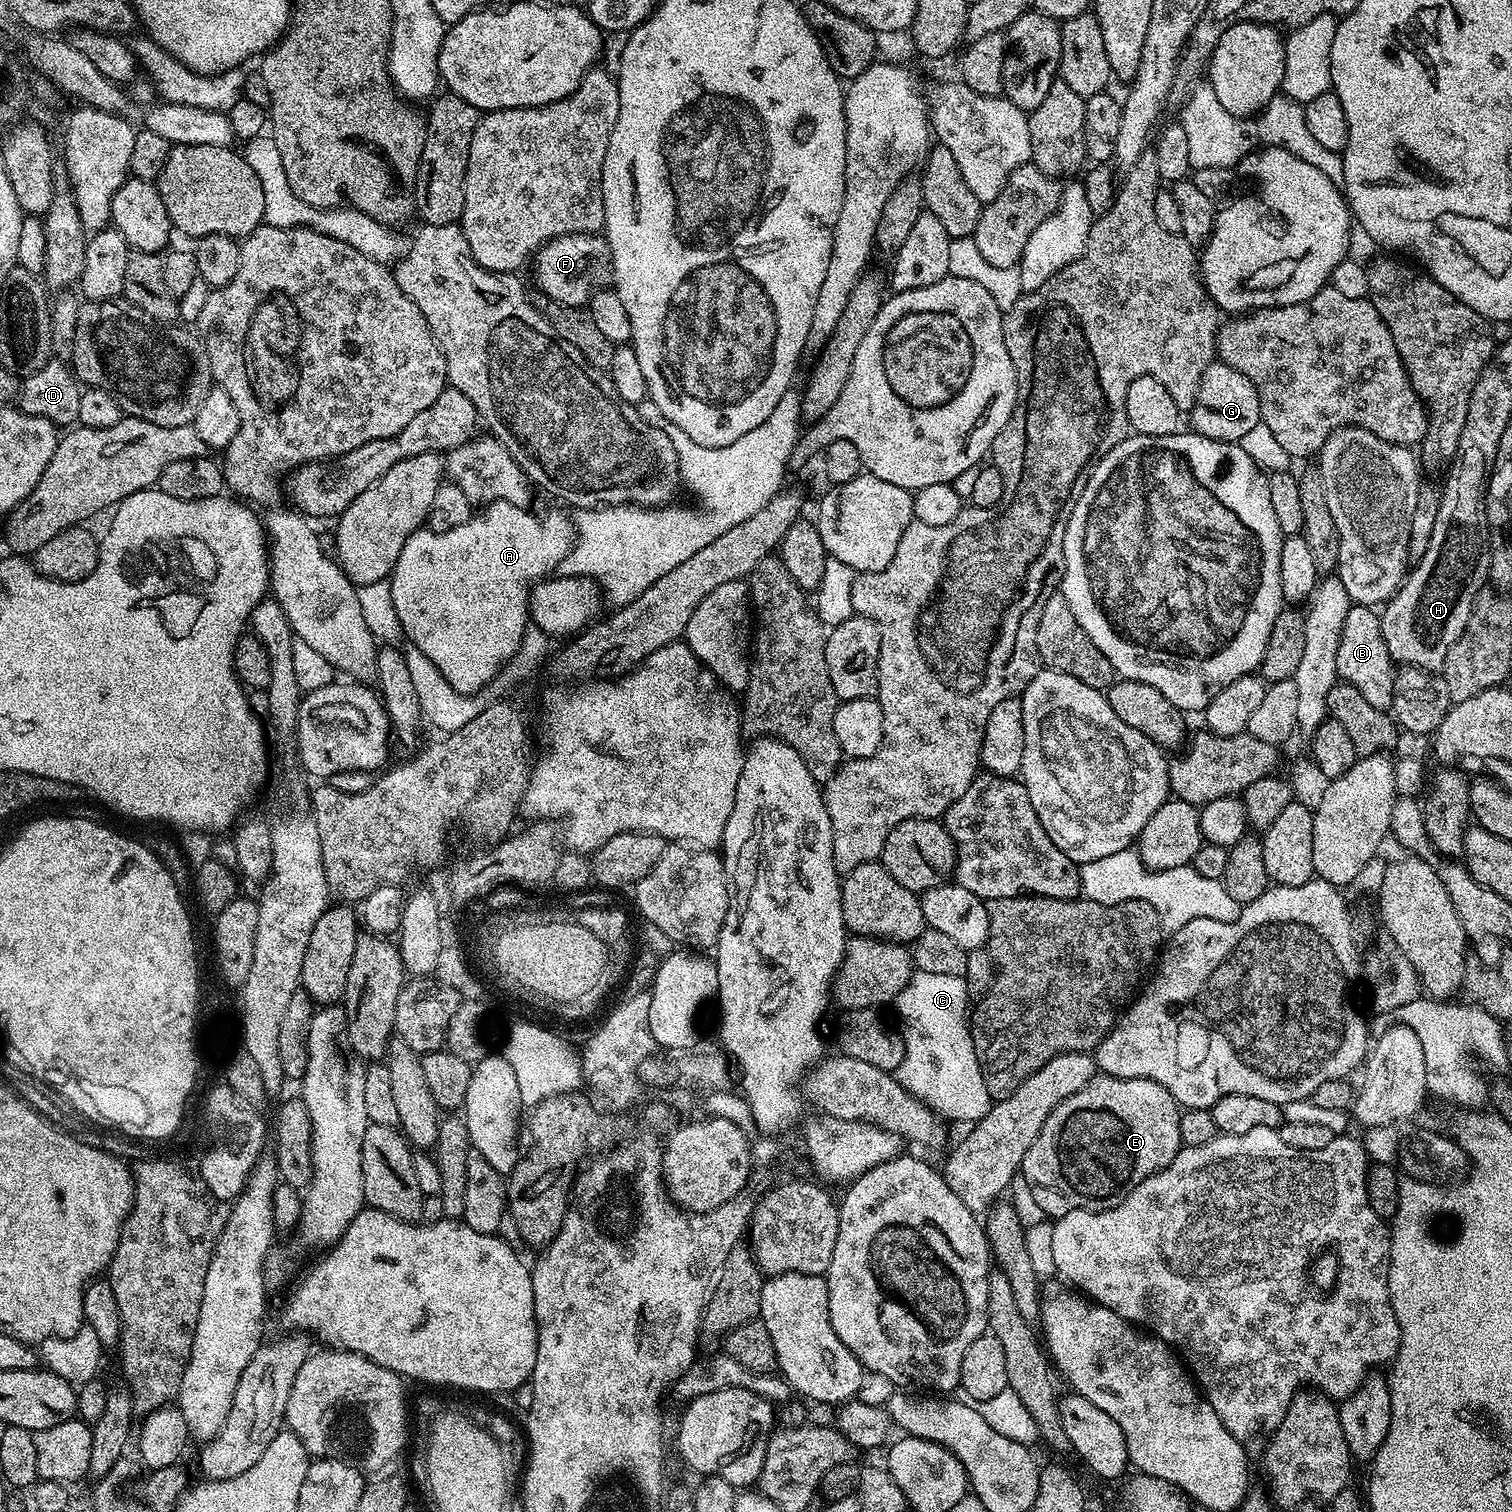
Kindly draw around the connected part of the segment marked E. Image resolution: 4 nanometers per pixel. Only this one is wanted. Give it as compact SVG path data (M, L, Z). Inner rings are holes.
M1096 1074L1088 1084L1062 1100L1049 1114L1041 1132L1022 1158L1019 1171L1026 1182L1029 1183L1030 1191L1034 1194L1034 1199L1038 1202L1038 1206L1044 1211L1045 1217L1059 1218L1070 1214L1074 1210L1099 1212L1102 1208L1113 1208L1123 1202L1126 1194L1130 1194L1130 1190L1134 1190L1134 1186L1138 1186L1146 1178L1150 1178L1154 1173L1160 1172L1166 1166L1170 1166L1170 1162L1180 1153L1182 1145L1180 1143L1178 1122L1180 1121L1181 1111L1181 1105L1177 1104L1176 1099L1170 1094L1170 1090L1166 1090L1158 1082L1153 1080L1127 1080L1117 1076Z

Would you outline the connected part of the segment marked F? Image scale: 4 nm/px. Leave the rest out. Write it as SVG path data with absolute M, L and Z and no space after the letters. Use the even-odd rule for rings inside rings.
M575 232L574 234L566 234L559 236L553 240L549 240L547 244L542 245L536 251L534 259L531 261L532 276L536 279L536 284L541 293L549 296L554 302L562 302L566 306L574 306L575 308L584 308L592 299L593 292L604 290L613 283L612 274L612 251L608 245L608 241L603 235L593 234L590 232Z

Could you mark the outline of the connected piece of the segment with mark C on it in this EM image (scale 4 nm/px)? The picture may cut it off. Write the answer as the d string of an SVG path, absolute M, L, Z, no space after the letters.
M913 971L908 985L895 998L894 1008L900 1011L904 1023L904 1057L894 1075L911 1096L917 1096L925 1106L948 1122L969 1120L977 1122L993 1106L994 1101L982 1082L982 1070L974 1054L972 1029L970 1027L970 997L963 976L950 977L948 974L930 974Z

